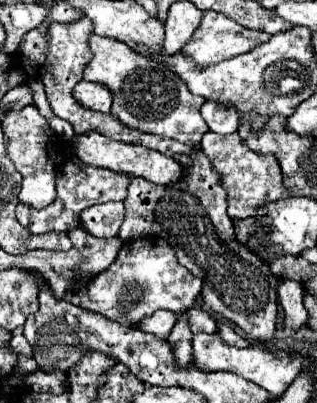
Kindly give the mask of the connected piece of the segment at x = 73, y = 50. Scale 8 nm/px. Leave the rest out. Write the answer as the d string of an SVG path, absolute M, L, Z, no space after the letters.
M84 17L76 23L70 23L70 25L54 23L48 31L48 57L46 57L46 63L39 67L38 73L44 84L44 89L46 89L46 97L48 97L48 103L52 107L54 115L58 115L60 119L66 119L74 127L76 135L82 135L86 131L96 131L96 133L102 133L110 139L124 141L124 143L134 143L134 145L144 145L144 147L156 149L156 151L164 153L164 155L170 155L170 157L174 157L178 153L188 153L190 155L194 151L190 145L184 145L180 141L172 141L172 139L166 139L166 137L158 137L158 135L150 135L150 133L142 133L142 131L136 131L132 127L126 127L120 119L116 119L112 115L104 115L104 113L84 109L72 97L72 89L76 87L76 83L82 81L84 65L88 65L88 61L92 59L92 51L88 49L88 35L92 35L92 33L94 33L94 25L92 25L92 21L88 21L88 17Z

